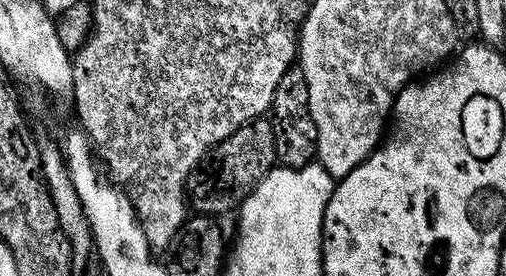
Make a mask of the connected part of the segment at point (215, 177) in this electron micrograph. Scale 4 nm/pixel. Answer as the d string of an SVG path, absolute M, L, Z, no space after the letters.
M271 118L251 119L246 125L234 129L234 133L216 144L188 175L186 198L191 210L209 217L221 217L231 207L232 210L239 208L244 196L264 180L275 158L276 142Z

